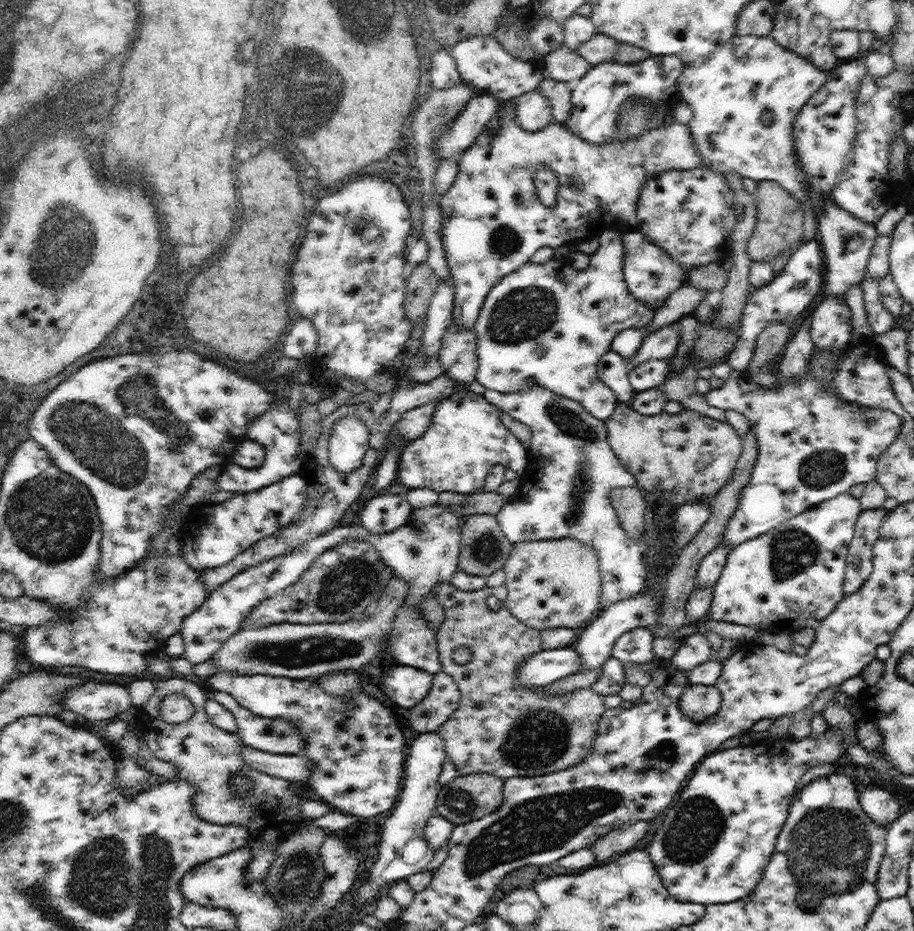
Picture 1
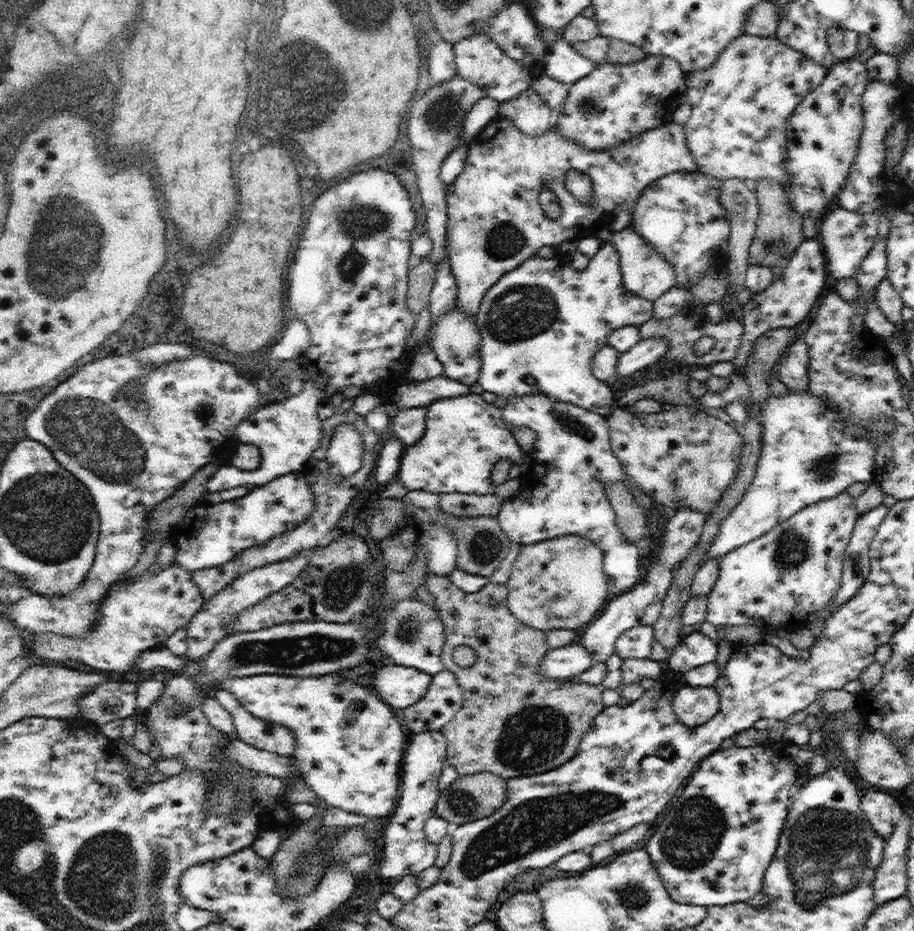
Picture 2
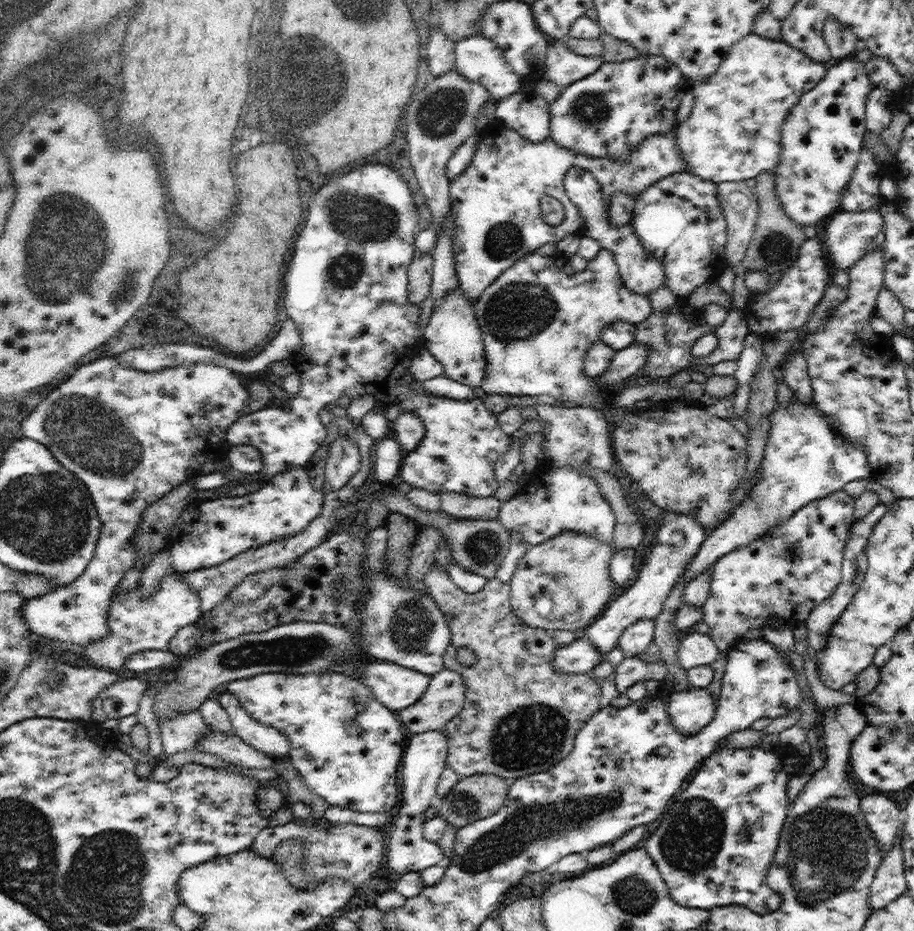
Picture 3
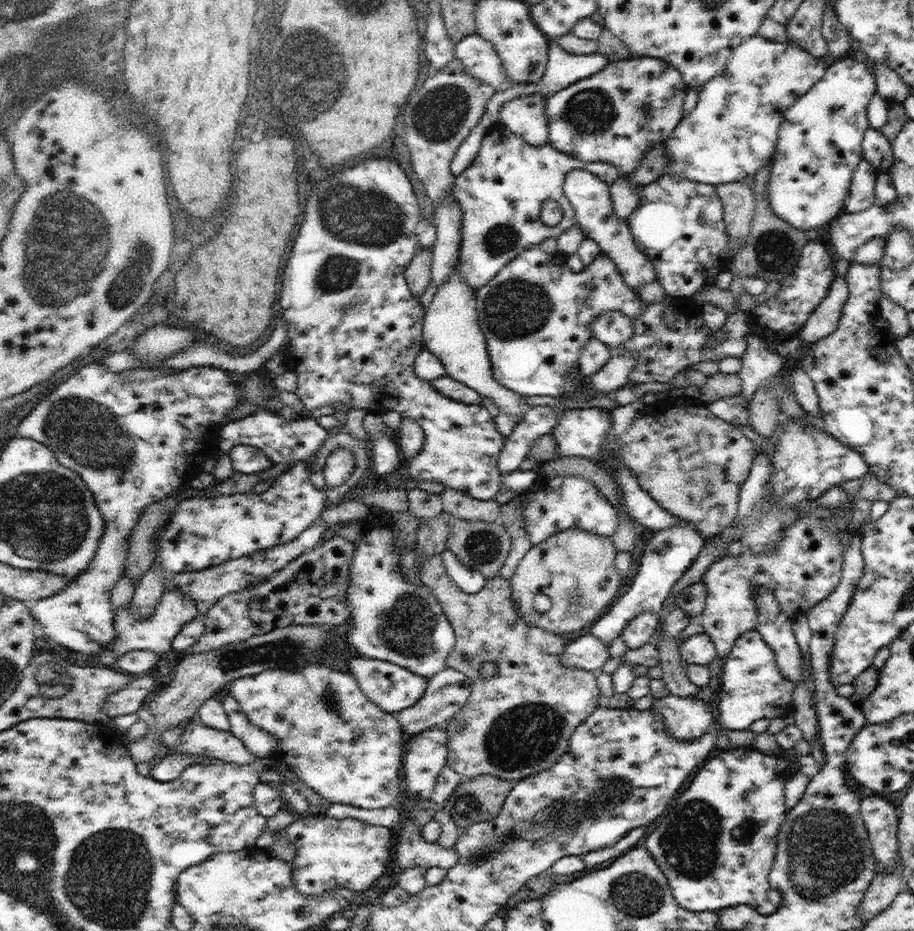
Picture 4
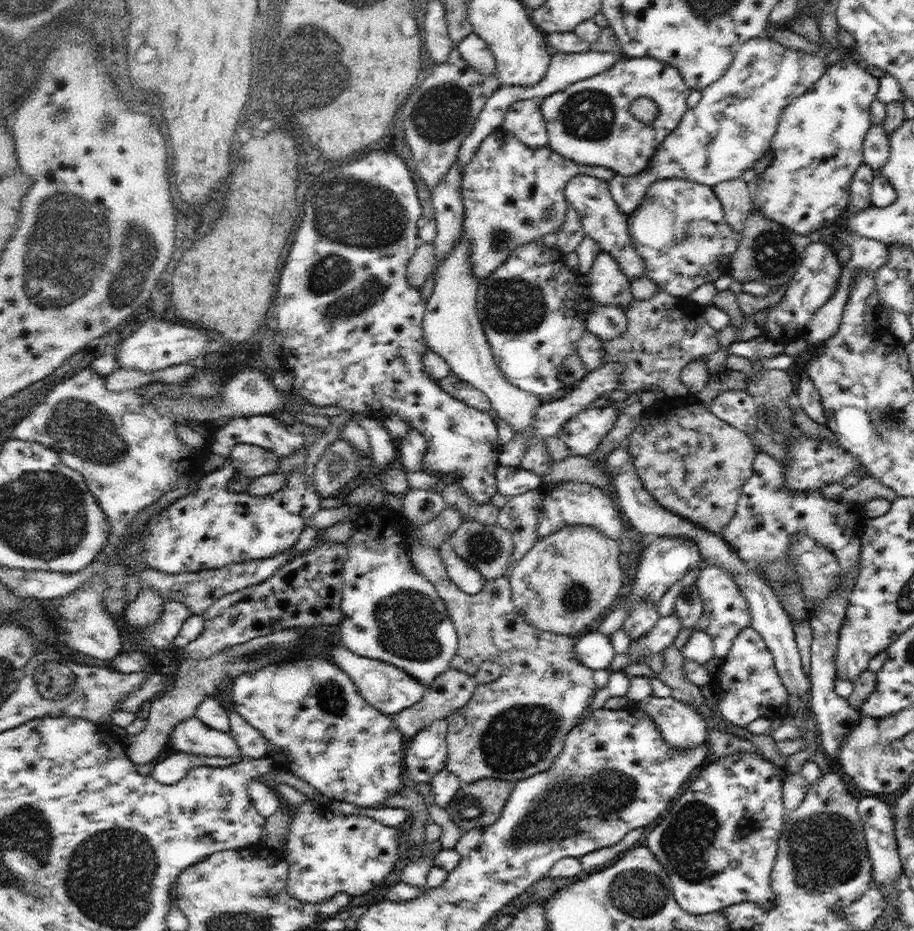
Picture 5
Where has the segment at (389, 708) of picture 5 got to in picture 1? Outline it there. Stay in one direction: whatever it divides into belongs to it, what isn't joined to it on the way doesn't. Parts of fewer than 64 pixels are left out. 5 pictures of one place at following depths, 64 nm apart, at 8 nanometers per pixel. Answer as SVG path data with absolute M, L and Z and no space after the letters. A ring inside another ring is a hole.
M397 666L389 668L383 678L383 692L385 696L399 708L417 706L429 692L433 676L429 672L411 668L411 666Z

